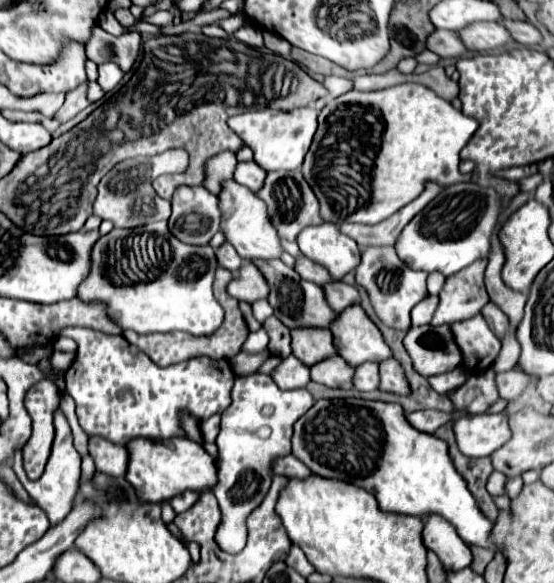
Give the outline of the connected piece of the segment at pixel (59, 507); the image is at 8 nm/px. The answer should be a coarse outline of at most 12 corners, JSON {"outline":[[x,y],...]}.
{"outline":[[55,413],[43,477],[21,481],[51,527],[73,509],[81,457],[71,427]]}

